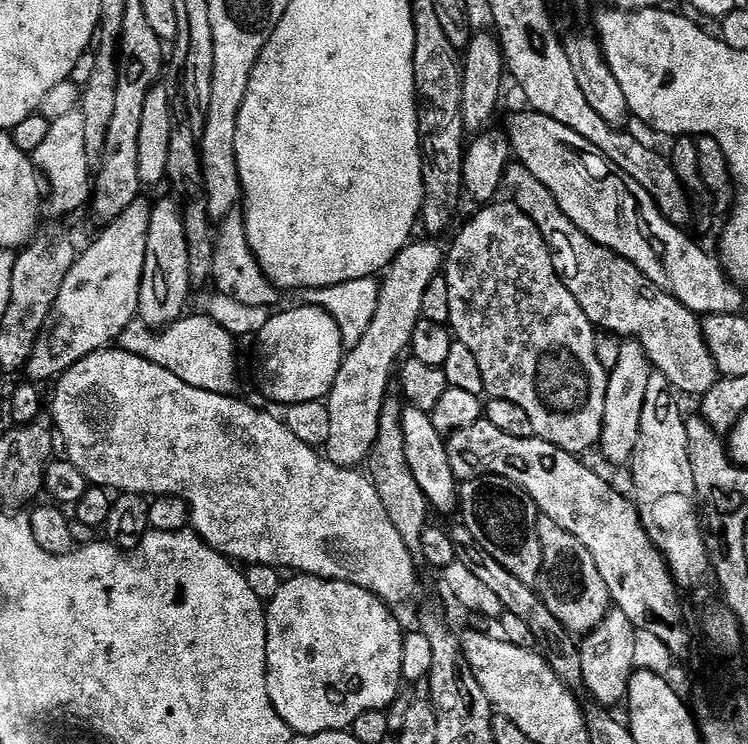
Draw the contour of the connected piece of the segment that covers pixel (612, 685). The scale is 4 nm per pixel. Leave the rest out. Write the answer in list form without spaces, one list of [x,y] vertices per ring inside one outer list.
[[[615,610],[593,632],[587,633],[579,641],[580,679],[587,688],[587,695],[603,706],[611,706],[625,699],[628,694],[628,683],[636,668],[634,662],[634,634],[636,627],[626,618],[626,614]]]

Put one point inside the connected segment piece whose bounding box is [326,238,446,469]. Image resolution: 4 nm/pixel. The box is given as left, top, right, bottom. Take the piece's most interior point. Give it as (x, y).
(355, 401)

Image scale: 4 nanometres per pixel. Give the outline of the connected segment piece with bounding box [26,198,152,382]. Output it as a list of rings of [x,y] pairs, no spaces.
[[[144,198],[130,202],[130,206],[126,206],[126,210],[118,214],[118,218],[99,229],[100,237],[85,252],[83,249],[77,255],[70,274],[66,274],[66,282],[62,282],[62,290],[58,290],[58,298],[50,310],[48,320],[34,342],[34,350],[26,365],[29,381],[51,381],[60,377],[66,370],[70,370],[70,366],[74,366],[74,362],[82,362],[82,358],[115,345],[122,330],[126,330],[126,326],[130,326],[130,322],[137,319],[140,311],[142,266],[146,262],[146,234],[150,234],[151,213],[152,204],[144,201]]]

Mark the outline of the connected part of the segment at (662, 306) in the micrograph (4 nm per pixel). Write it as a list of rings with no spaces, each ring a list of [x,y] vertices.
[[[518,162],[509,164],[504,174],[504,188],[512,195],[509,196],[511,203],[516,204],[534,226],[538,226],[552,252],[558,278],[562,278],[566,290],[574,294],[578,306],[582,306],[582,314],[590,318],[593,328],[637,340],[653,369],[670,378],[676,391],[685,397],[699,398],[716,385],[716,363],[704,341],[702,320],[697,313],[682,306],[678,298],[654,286],[638,266],[614,254],[614,250],[606,250],[606,246],[598,246],[598,242],[586,238],[586,234],[562,214],[562,206],[558,206],[554,194],[550,194],[550,190],[546,190],[526,166]]]

